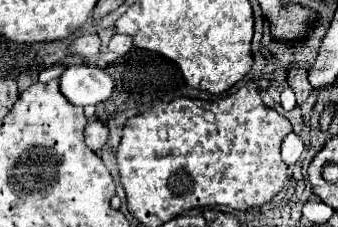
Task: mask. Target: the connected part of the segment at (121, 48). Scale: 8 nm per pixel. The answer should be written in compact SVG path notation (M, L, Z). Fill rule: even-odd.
M115 34L115 36L111 38L111 42L109 42L109 50L121 56L127 54L127 52L131 50L132 46L132 38L125 36L125 34Z

